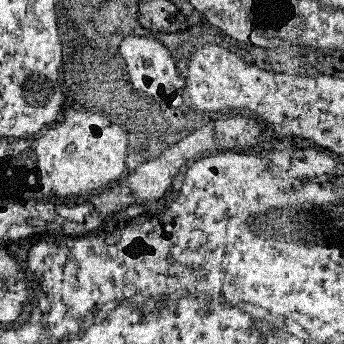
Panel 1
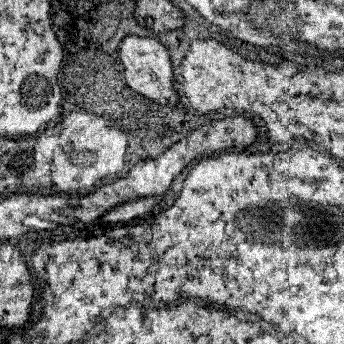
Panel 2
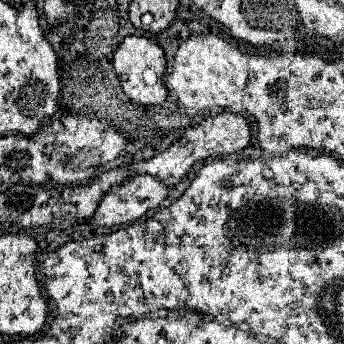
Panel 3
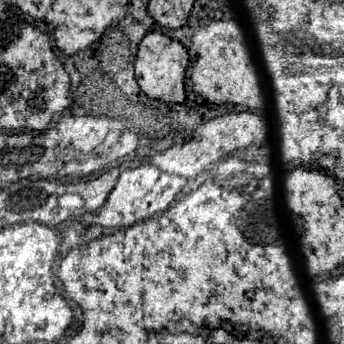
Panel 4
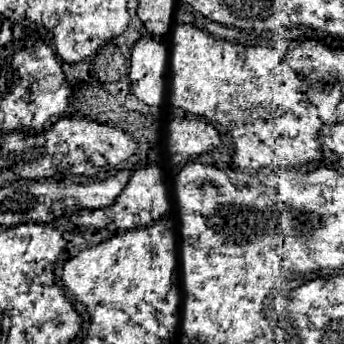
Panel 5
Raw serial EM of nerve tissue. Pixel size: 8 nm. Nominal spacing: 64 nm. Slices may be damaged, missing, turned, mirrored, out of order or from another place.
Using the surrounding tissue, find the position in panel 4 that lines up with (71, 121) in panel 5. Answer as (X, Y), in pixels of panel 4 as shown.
(72, 118)

